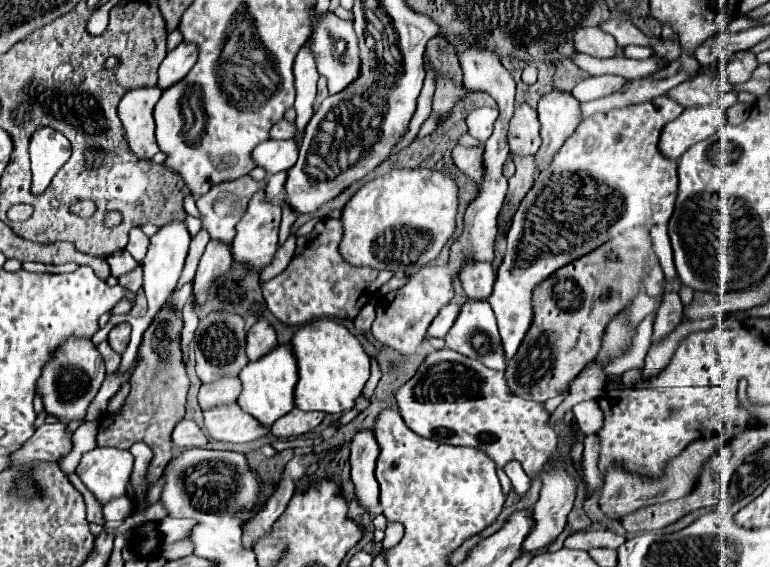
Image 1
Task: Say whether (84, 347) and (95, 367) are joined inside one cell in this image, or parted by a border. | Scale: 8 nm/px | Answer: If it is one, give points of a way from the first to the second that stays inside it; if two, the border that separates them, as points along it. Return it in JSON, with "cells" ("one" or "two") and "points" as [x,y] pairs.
{"cells":"one","points":[[84,361]]}

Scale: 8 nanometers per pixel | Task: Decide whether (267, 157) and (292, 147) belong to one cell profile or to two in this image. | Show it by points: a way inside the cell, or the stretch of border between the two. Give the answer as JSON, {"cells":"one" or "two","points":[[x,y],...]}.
{"cells":"one","points":[[271,162]]}

